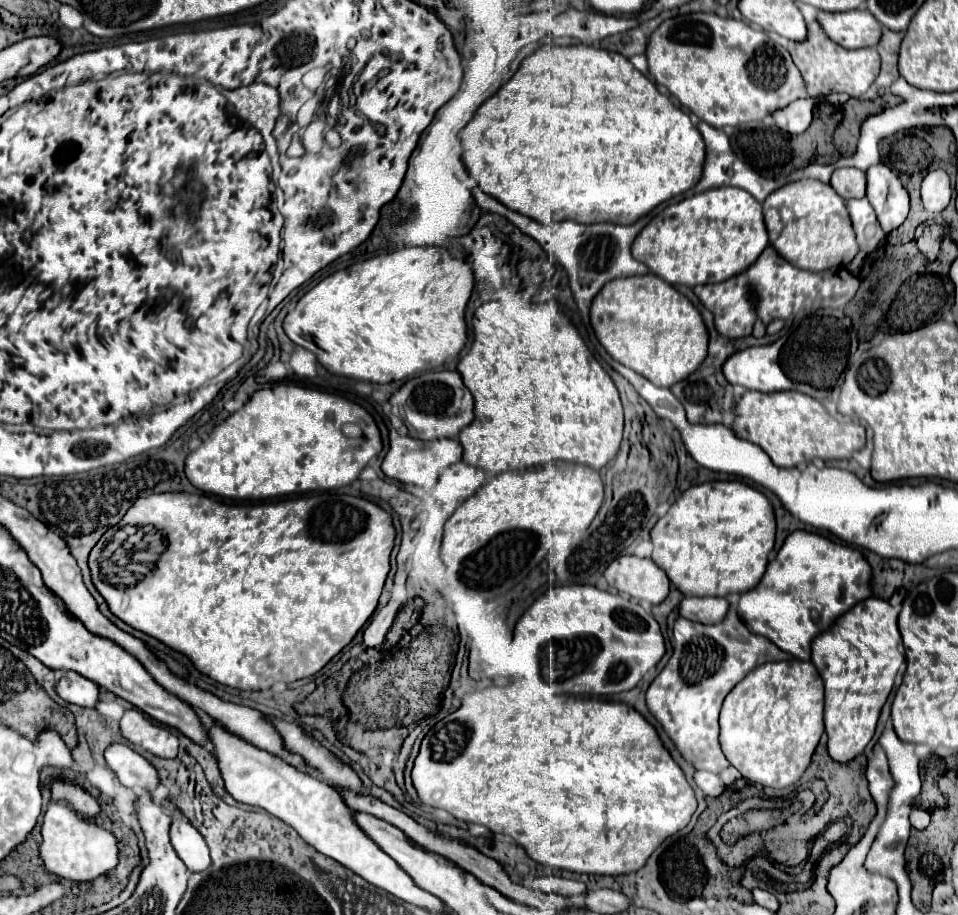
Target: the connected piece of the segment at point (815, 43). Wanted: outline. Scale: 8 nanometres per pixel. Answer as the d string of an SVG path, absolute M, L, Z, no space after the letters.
M800 4L802 12L806 14L806 22L810 26L810 40L806 44L788 44L788 52L794 56L794 62L798 64L802 76L806 76L806 86L810 88L810 96L820 96L820 94L830 94L830 92L846 92L852 98L860 98L866 94L870 84L876 80L880 74L880 54L876 48L860 48L860 50L846 50L832 42L822 26L816 20L816 8L808 4Z

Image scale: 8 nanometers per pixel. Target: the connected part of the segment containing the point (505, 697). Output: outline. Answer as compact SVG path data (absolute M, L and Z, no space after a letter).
M514 680L506 686L488 686L484 690L470 692L462 698L462 704L456 712L442 718L438 724L430 728L430 732L424 736L420 754L414 762L412 770L412 782L418 790L418 796L424 804L442 808L450 814L454 814L458 820L474 822L490 828L496 834L510 836L516 844L520 844L526 854L542 864L580 872L580 874L630 874L640 870L646 860L652 856L652 852L672 834L682 830L692 814L698 808L696 794L692 786L686 780L686 774L682 768L674 762L670 752L666 750L664 742L660 740L654 726L640 716L630 704L626 702L612 702L612 700L594 700L594 698L582 698L582 696L568 696L568 694L556 694L550 684L544 680Z

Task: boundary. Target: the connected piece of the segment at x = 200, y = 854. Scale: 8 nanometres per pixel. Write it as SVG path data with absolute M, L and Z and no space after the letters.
M186 818L172 822L170 838L172 838L172 846L178 858L186 864L190 872L202 872L210 866L208 846Z

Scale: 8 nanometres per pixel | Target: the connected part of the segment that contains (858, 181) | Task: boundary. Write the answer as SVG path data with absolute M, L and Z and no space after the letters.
M838 168L832 174L832 188L844 198L864 198L866 196L866 174L856 168Z

